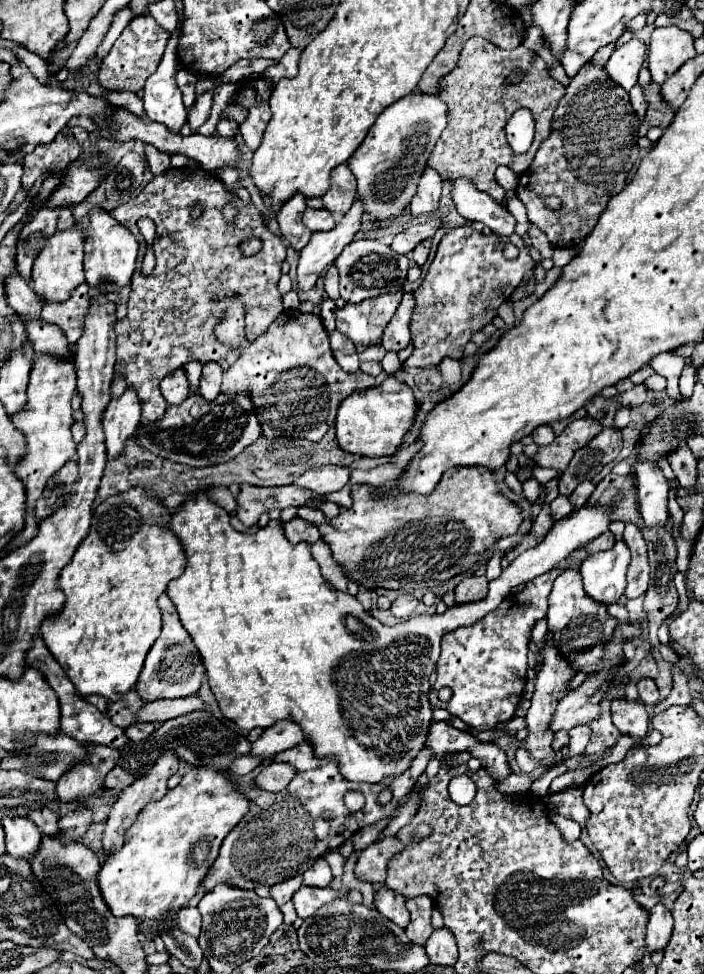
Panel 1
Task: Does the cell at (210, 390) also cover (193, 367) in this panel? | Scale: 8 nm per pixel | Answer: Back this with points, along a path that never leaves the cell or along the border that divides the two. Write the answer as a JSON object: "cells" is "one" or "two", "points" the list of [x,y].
{"cells":"two","points":[[198,394],[202,375],[202,364]]}

